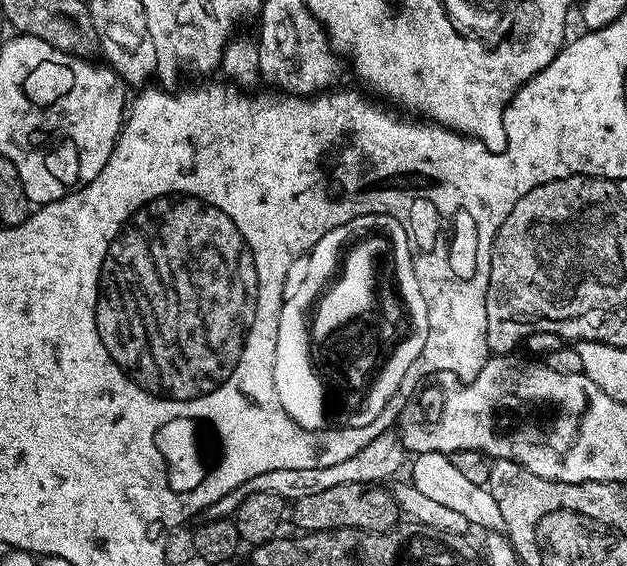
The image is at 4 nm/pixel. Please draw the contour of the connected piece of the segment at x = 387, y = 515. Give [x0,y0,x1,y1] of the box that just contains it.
[291,483,399,533]

